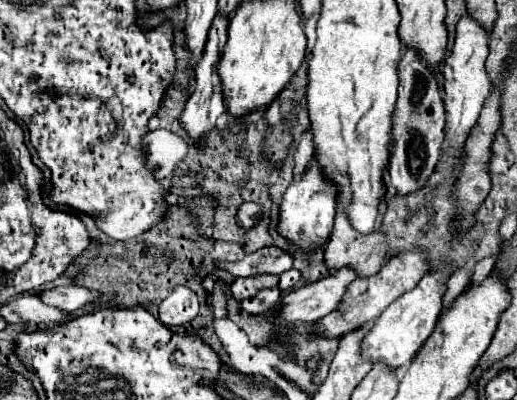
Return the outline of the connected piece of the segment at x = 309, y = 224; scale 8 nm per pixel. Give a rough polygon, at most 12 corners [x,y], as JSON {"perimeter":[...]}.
{"perimeter":[[313,156],[283,194],[279,232],[303,250],[333,230],[337,184]]}

